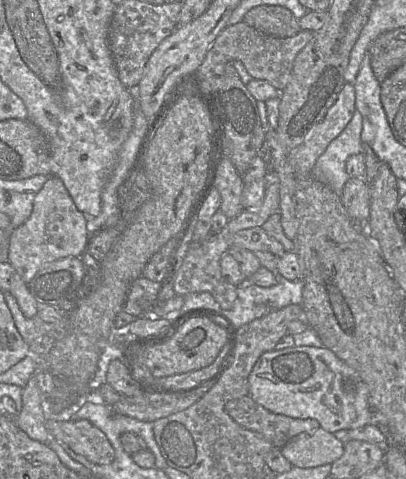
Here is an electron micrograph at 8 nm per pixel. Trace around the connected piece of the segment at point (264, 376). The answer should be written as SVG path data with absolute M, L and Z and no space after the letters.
M293 346L265 352L254 365L248 383L248 396L265 409L295 419L315 419L332 434L373 423L367 384L326 347Z

